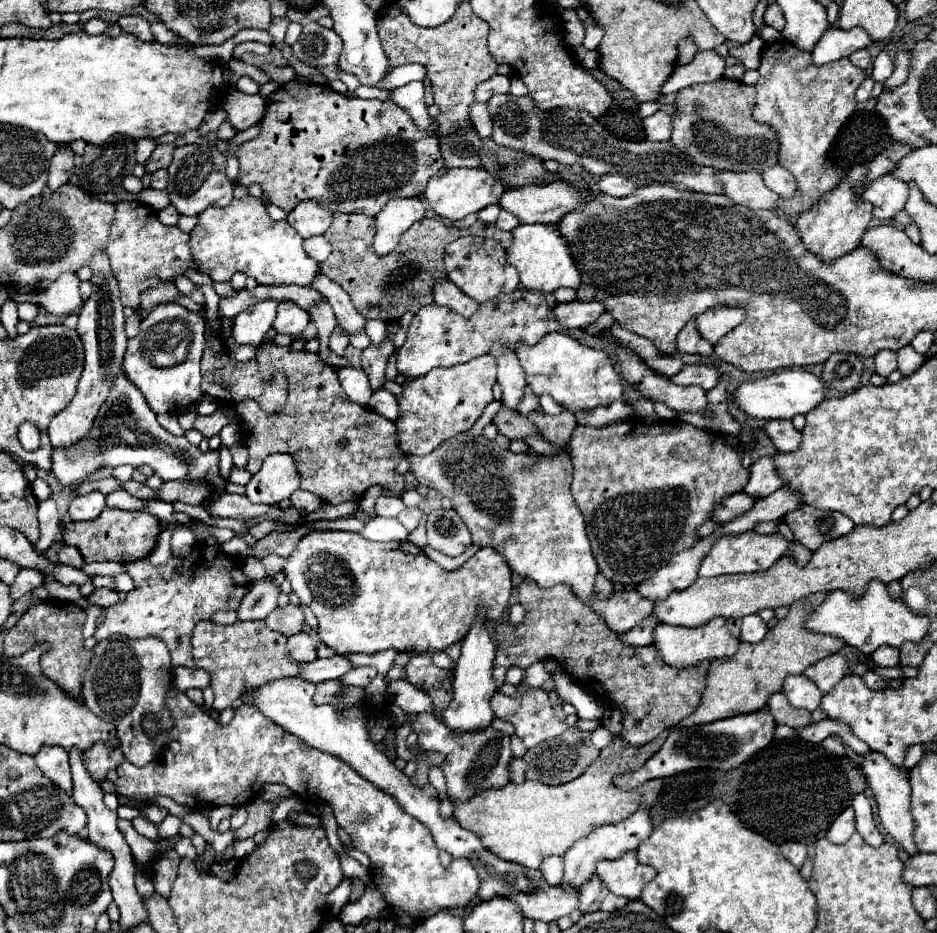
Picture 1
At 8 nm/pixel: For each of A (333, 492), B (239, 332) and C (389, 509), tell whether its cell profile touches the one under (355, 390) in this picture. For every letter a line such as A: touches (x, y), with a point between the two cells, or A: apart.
A: touches (346, 393)
B: apart
C: apart

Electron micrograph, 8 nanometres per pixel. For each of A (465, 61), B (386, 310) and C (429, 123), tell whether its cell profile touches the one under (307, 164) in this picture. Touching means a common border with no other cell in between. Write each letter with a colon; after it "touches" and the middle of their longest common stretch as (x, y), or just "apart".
A: touches (441, 153)
B: touches (354, 212)
C: touches (411, 119)

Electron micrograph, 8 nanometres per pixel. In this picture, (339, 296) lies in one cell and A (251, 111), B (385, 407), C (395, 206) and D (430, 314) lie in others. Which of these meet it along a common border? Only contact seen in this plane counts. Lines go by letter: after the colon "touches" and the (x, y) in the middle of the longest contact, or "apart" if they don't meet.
A: apart
B: apart
C: apart
D: apart

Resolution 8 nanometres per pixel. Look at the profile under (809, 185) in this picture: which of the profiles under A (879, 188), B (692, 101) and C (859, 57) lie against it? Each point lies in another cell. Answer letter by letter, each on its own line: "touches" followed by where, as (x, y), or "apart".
A: apart
B: touches (765, 124)
C: touches (854, 64)

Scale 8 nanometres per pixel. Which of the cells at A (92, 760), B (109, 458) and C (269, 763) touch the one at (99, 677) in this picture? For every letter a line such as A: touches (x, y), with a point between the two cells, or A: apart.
A: touches (120, 748)
B: apart
C: touches (148, 761)

